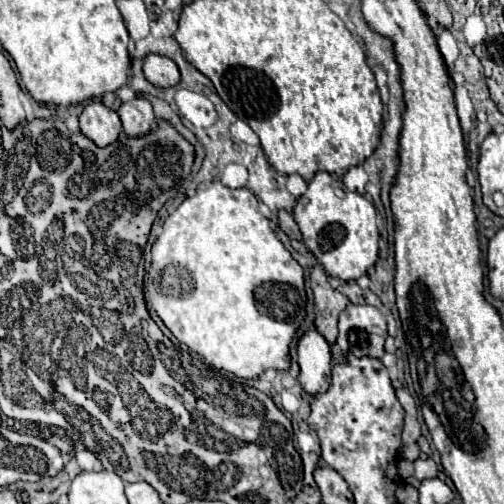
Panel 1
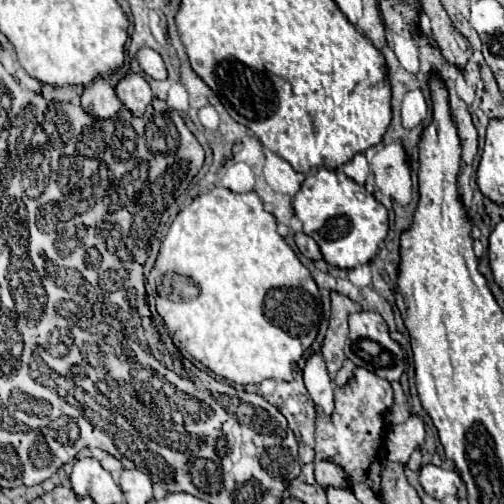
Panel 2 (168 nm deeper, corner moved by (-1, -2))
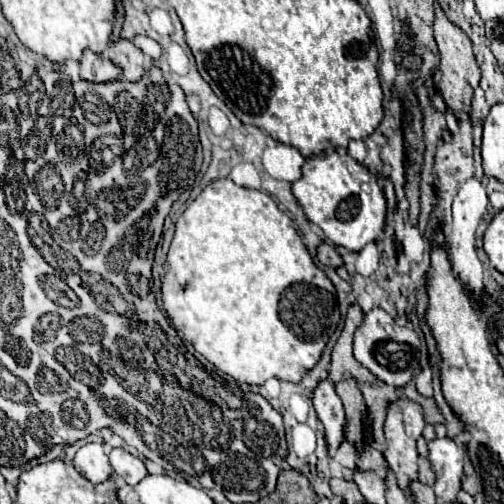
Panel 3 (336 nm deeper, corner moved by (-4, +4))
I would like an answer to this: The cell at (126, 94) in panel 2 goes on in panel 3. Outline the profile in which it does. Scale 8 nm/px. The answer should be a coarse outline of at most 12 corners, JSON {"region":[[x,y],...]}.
{"region":[[131,40],[109,42],[109,58],[131,82],[145,74],[147,58]]}

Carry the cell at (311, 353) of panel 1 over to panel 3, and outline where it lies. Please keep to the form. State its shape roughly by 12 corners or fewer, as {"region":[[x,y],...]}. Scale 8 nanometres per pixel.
{"region":[[331,380],[319,382],[313,406],[327,444],[345,440],[345,412]]}

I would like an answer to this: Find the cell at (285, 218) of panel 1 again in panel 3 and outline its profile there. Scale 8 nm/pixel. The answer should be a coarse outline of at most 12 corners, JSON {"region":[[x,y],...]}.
{"region":[[331,244],[317,248],[321,264],[343,266],[343,258]]}

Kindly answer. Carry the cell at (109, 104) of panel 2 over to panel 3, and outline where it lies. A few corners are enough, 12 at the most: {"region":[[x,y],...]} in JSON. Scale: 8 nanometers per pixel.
{"region":[[85,50],[79,76],[109,82],[123,72],[103,54]]}

